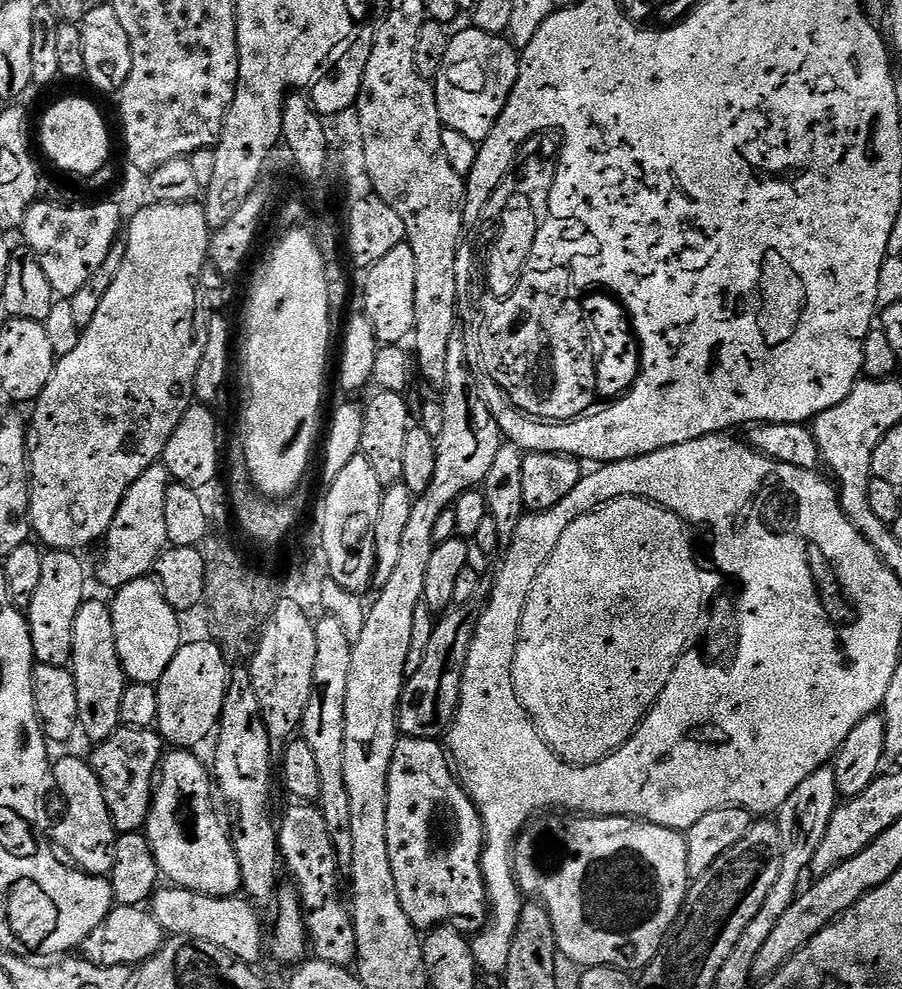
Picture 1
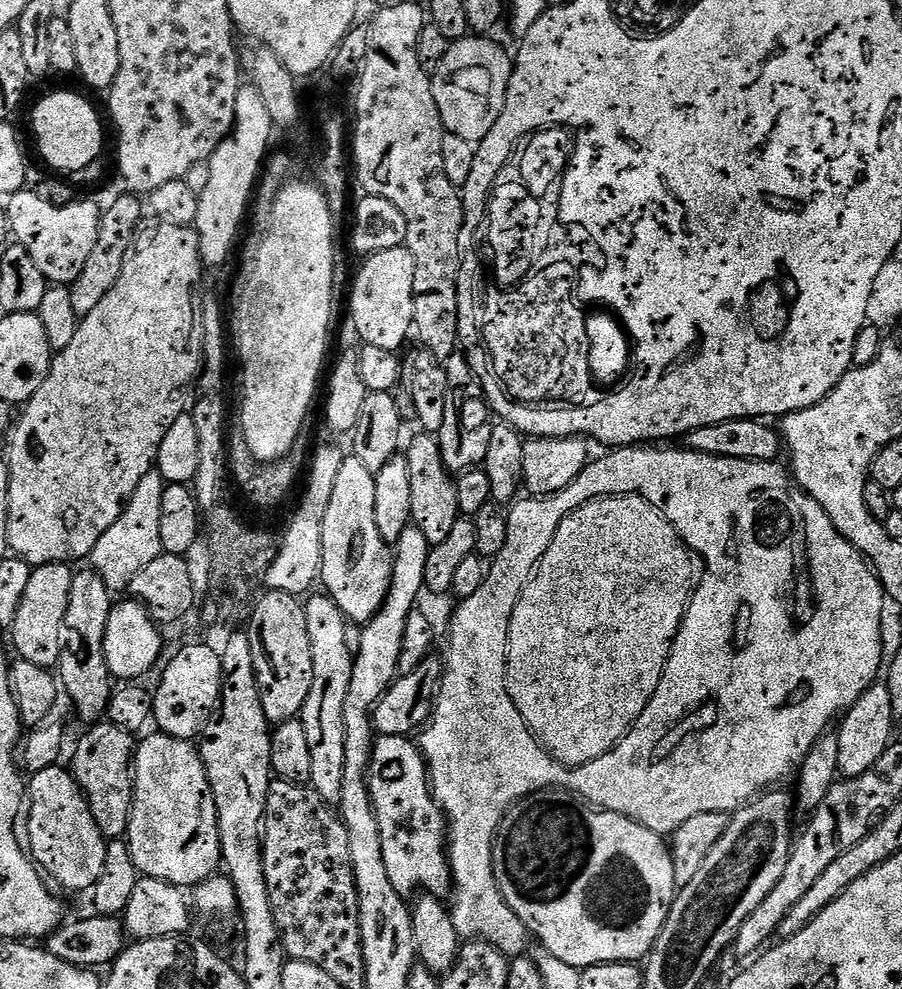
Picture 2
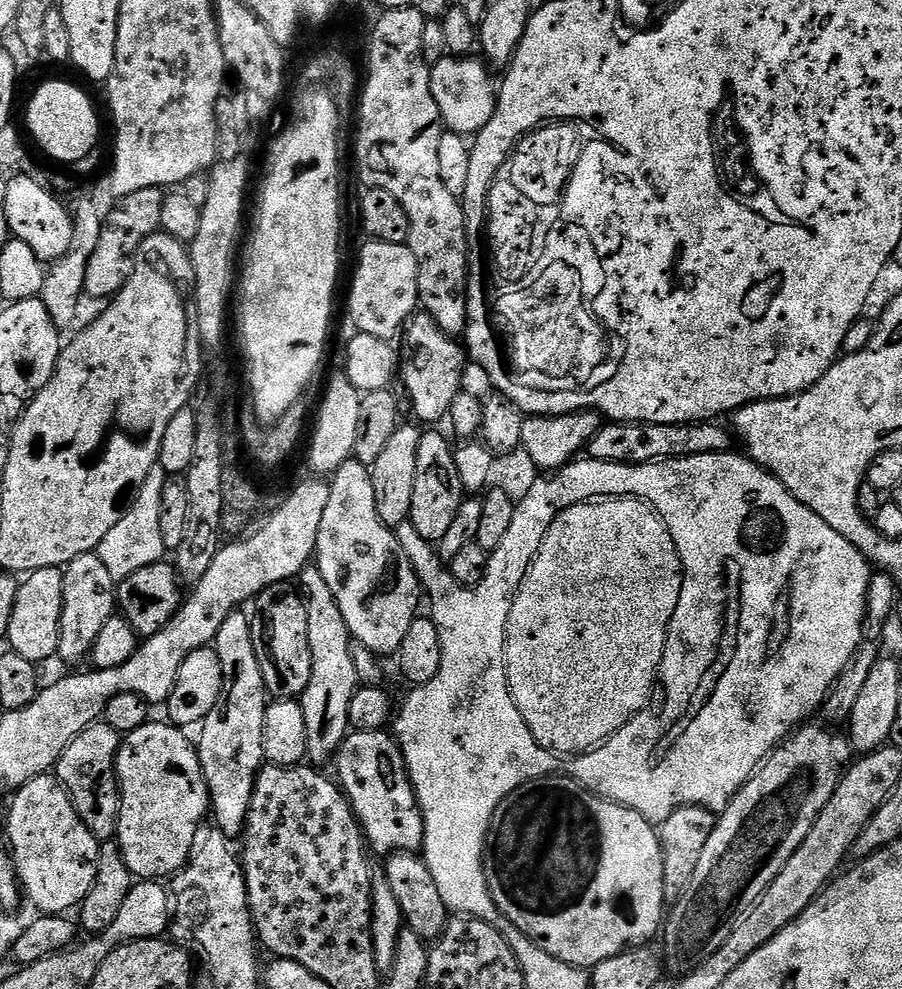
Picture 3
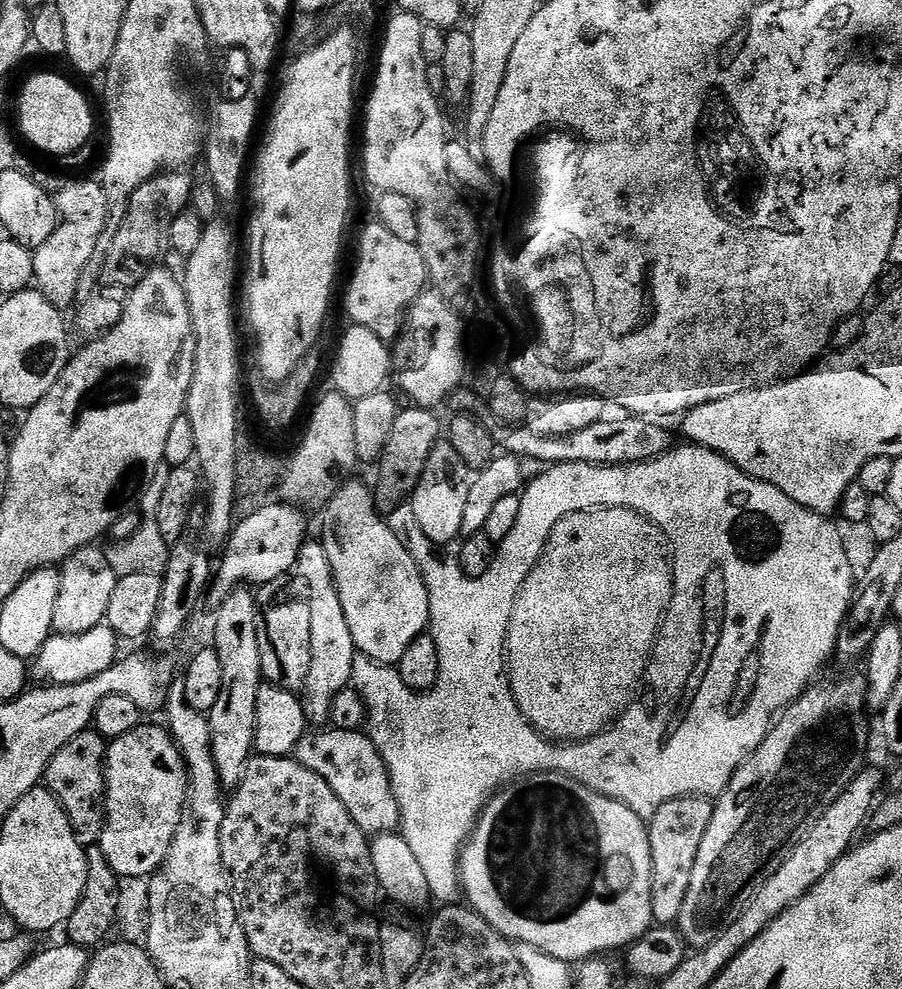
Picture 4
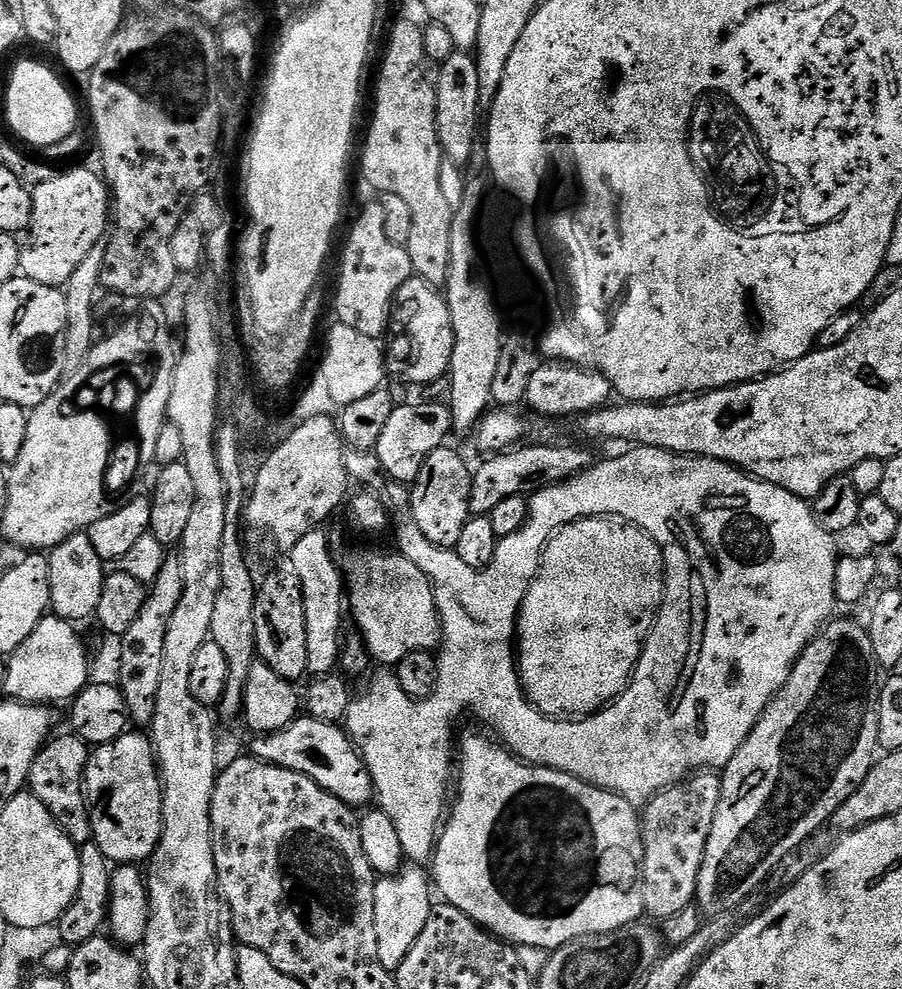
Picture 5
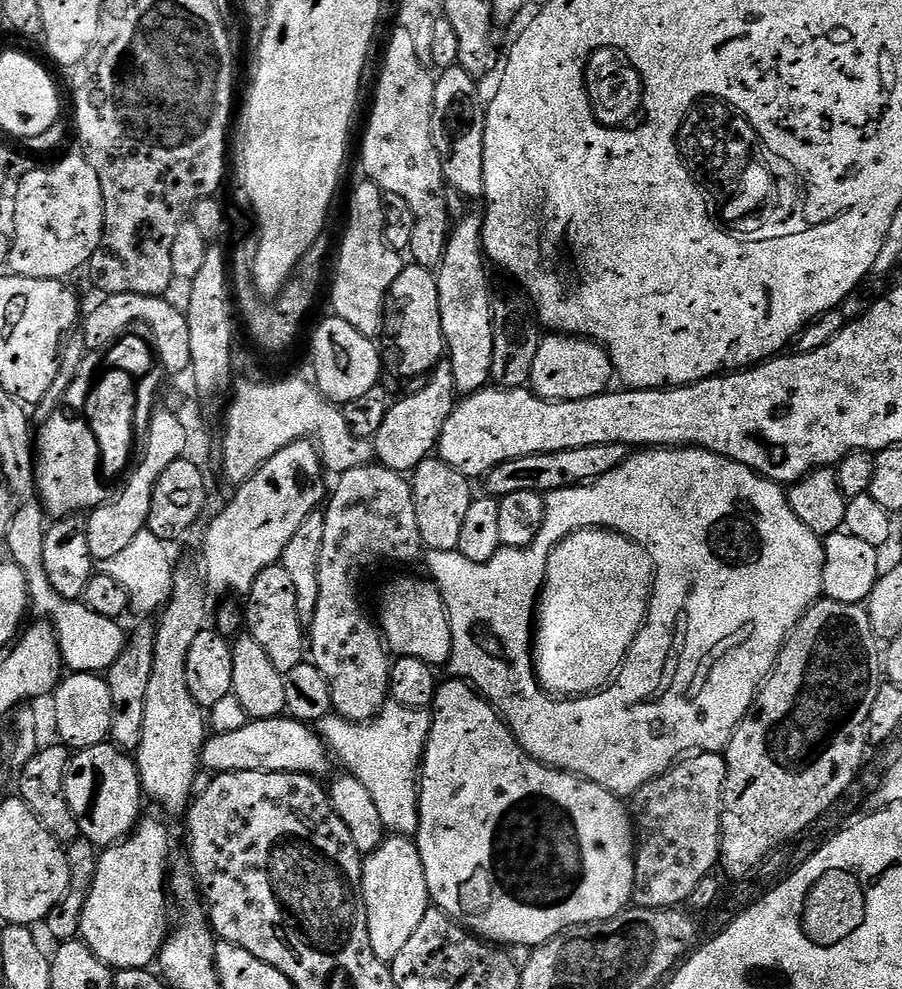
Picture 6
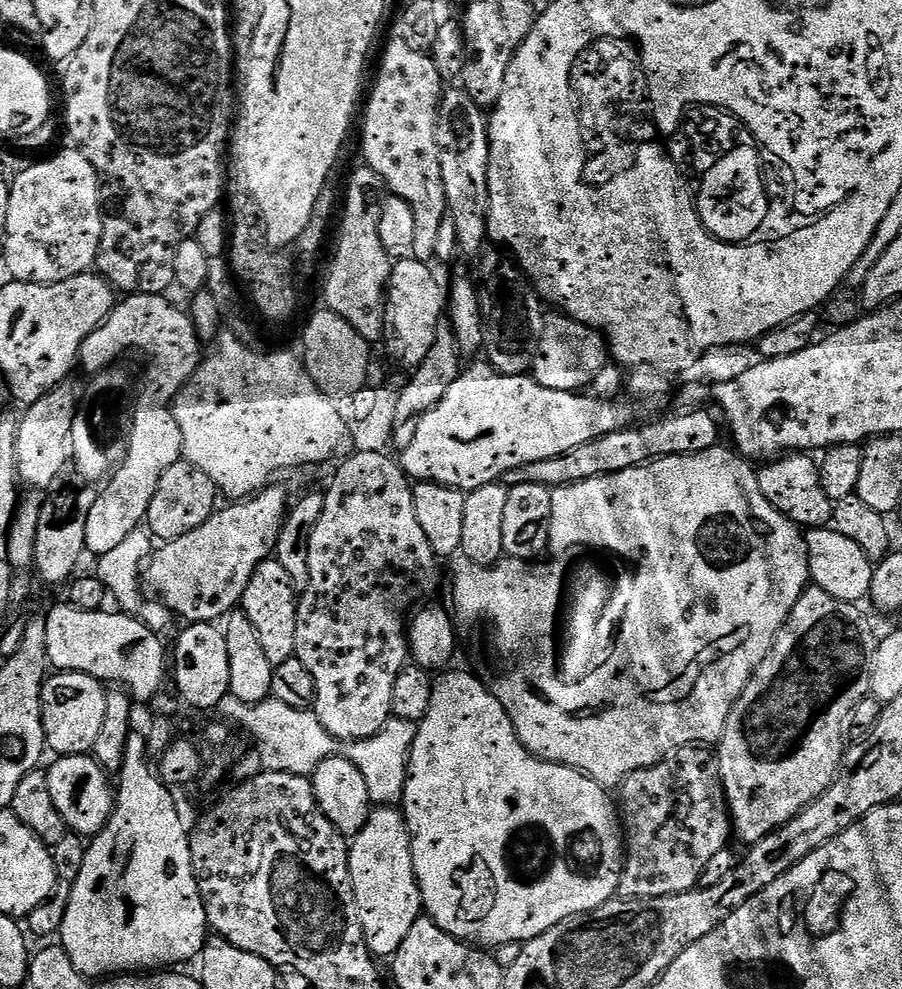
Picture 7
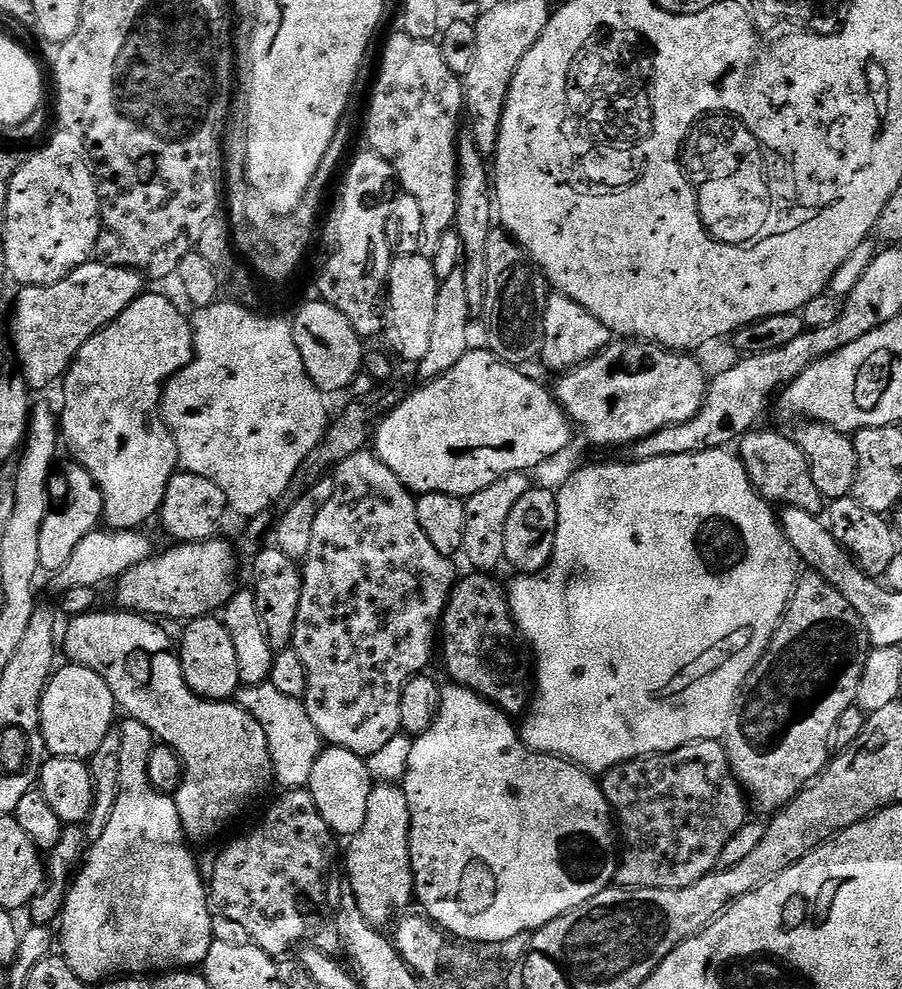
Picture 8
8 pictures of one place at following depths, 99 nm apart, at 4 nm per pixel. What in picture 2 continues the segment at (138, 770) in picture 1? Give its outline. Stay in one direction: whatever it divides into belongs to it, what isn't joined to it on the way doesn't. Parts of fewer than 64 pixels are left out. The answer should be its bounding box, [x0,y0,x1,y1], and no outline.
[70,722,138,838]

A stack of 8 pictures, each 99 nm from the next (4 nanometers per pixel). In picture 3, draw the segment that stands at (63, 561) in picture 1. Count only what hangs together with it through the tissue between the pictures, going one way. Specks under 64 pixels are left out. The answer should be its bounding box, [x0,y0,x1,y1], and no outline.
[8,568,63,666]

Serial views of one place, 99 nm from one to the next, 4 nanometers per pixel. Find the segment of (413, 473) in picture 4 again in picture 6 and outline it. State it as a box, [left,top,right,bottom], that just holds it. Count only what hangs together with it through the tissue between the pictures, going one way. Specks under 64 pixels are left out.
[374,362,458,474]

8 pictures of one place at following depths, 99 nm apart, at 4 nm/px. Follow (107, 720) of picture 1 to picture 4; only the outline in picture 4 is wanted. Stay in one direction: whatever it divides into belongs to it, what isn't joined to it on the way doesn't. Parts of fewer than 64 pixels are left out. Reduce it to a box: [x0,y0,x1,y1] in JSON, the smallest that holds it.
[52,547,117,636]

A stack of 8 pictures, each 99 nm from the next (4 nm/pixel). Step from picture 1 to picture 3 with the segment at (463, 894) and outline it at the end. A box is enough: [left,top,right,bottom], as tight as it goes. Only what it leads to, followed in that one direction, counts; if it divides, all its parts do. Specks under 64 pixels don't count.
[335,730,424,858]

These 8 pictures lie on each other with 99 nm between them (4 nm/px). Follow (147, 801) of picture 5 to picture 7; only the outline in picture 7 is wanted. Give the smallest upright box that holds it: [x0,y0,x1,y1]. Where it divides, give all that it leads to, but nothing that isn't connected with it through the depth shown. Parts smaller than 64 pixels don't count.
[47,755,116,838]

